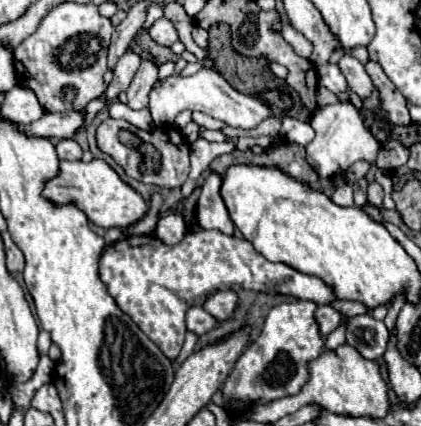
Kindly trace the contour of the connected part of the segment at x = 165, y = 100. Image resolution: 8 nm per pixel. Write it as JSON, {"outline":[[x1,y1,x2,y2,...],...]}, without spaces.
{"outline":[[203,67,191,77,175,75,175,77,165,79,163,83,155,83,151,97,149,97,149,111,157,127,173,125,173,119,177,117,177,113,185,109,203,111,211,115,213,119,219,119,237,129,255,129,263,119,275,117,275,109,267,101,235,91,215,69,209,69,209,67]]}

